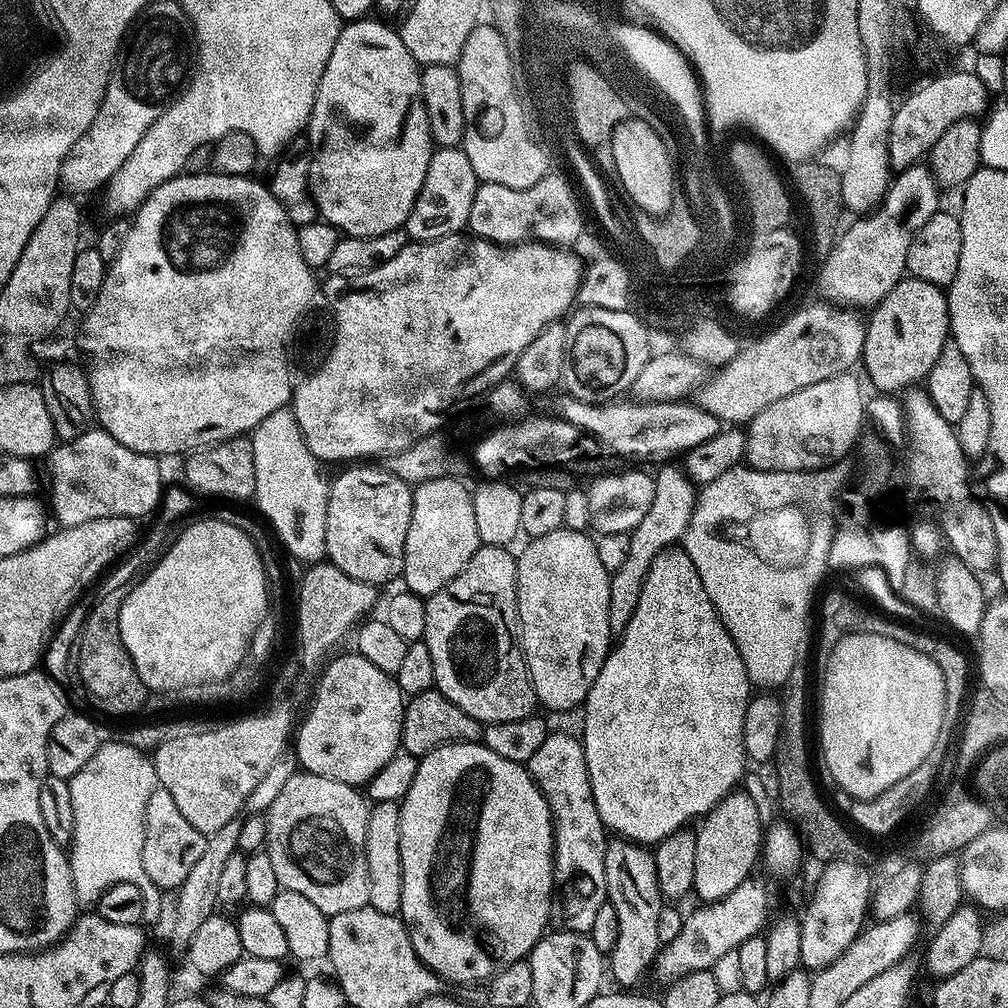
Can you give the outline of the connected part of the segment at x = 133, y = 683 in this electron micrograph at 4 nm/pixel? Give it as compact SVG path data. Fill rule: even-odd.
M123 590L116 594L114 592L104 594L100 604L96 606L92 620L88 624L84 648L82 648L82 670L84 678L94 694L98 694L102 700L96 700L98 704L86 700L86 714L93 717L100 716L132 716L136 711L145 707L150 695L144 687L142 678L138 678L138 670L134 670L134 662L122 642L120 633L120 611L122 602L128 597L128 590Z

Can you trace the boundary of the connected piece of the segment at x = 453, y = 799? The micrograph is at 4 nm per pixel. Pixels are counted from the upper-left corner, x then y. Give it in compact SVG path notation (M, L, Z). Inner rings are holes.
M477 742L477 743L475 743L475 744L440 744L440 745L439 745L439 746L438 746L438 747L437 747L437 748L435 748L435 749L434 749L434 750L430 750L430 751L429 751L429 752L428 752L428 753L427 753L427 754L426 754L426 755L424 755L424 756L421 756L421 757L419 757L419 760L418 760L418 763L417 763L417 765L416 765L416 773L415 773L415 774L414 774L414 782L410 782L410 790L406 790L406 794L405 794L405 795L404 795L404 799L403 799L403 800L401 800L401 801L399 801L399 806L400 806L400 853L401 853L401 854L402 854L402 902L401 902L401 903L400 903L400 911L399 911L399 915L400 915L400 916L401 916L401 917L402 917L402 919L403 919L403 921L404 921L404 923L405 923L405 925L407 925L407 927L408 927L408 928L409 928L409 929L411 929L411 931L412 931L412 932L413 932L413 933L415 933L415 935L416 935L416 936L417 936L417 937L419 937L419 936L418 936L418 935L420 935L420 936L421 936L421 940L419 940L419 939L417 939L417 940L416 940L416 941L415 941L415 944L414 944L414 947L415 947L415 949L416 949L416 951L417 951L417 953L418 953L418 955L419 955L419 957L420 957L420 959L421 959L421 961L423 961L423 963L424 963L424 964L425 964L425 965L427 965L427 967L428 967L428 968L429 968L429 969L431 969L431 971L432 971L432 972L433 972L433 973L435 973L435 975L436 975L436 972L437 972L437 974L438 974L438 975L440 975L440 976L445 976L445 978L446 978L446 979L448 979L448 980L461 980L461 982L462 982L462 983L464 983L464 984L468 984L468 983L470 983L470 982L471 982L471 980L484 980L484 982L488 982L488 981L491 981L491 979L492 979L492 977L493 977L493 976L495 976L495 975L496 975L496 973L497 973L497 972L499 972L499 971L500 971L500 969L502 969L502 968L505 968L505 967L506 967L506 966L510 966L510 965L511 965L511 964L513 964L513 963L514 963L514 962L518 962L518 961L519 961L519 960L523 960L523 959L525 959L525 957L527 957L527 955L528 955L528 953L529 953L529 952L531 952L531 950L532 950L532 947L533 947L533 946L534 946L534 945L535 945L535 944L536 944L536 943L537 943L537 942L539 942L539 940L540 940L540 937L541 937L541 936L543 936L543 935L545 935L545 932L546 932L546 927L545 927L545 928L544 928L544 923L546 923L546 922L547 922L547 920L548 920L548 916L549 916L549 920L550 920L550 905L551 905L551 904L552 904L552 903L553 903L553 900L554 900L554 897L553 897L553 895L552 895L552 818L551 818L551 816L549 816L549 815L548 815L548 804L547 804L547 803L546 803L546 802L545 802L545 800L544 800L544 795L542 795L542 794L541 794L541 792L540 792L540 791L539 791L539 790L538 790L538 788L537 788L537 786L536 786L536 783L535 783L535 782L533 782L533 781L532 781L532 776L531 776L531 775L529 775L529 773L528 773L528 770L527 770L527 767L525 767L525 765L522 765L522 764L519 764L519 763L518 763L518 762L510 762L510 758L502 758L502 757L501 757L501 756L500 756L500 755L498 755L498 754L494 754L494 750L490 750L490 749L489 749L489 748L488 748L488 747L486 747L486 745L485 745L485 744L483 744L483 742Z

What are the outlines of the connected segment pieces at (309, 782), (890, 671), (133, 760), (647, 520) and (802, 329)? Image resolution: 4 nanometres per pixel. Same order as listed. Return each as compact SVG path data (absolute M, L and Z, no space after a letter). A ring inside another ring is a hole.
M297 770L290 778L290 782L286 782L286 786L282 786L282 794L278 794L278 798L274 798L274 806L270 806L266 813L268 821L266 851L270 858L270 866L274 866L274 874L280 883L281 889L292 890L294 894L302 894L307 901L314 902L314 906L318 906L318 910L322 910L322 914L326 914L329 918L338 914L346 914L346 910L358 910L359 908L369 907L368 871L366 870L366 822L368 821L370 804L361 793L360 797L356 792L359 791L346 782L334 782L334 778L322 778L313 772Z
M850 634L843 636L827 653L828 665L824 668L824 681L820 684L820 752L824 755L824 764L832 775L832 780L850 796L853 801L872 802L876 797L890 790L896 783L908 780L914 770L922 766L922 762L930 753L937 751L936 743L940 740L940 731L944 728L944 708L949 707L946 694L947 680L942 670L926 654L922 654L911 644L903 644L894 638L886 638L878 634Z
M120 738L101 743L100 749L86 762L78 774L68 781L70 786L70 806L72 807L72 843L68 865L72 871L72 885L76 888L76 903L95 905L100 896L110 886L118 882L140 884L144 880L142 870L142 838L144 837L144 819L146 802L150 794L158 787L156 768L143 751L132 744L125 744Z
M672 462L665 463L661 468L664 469L654 476L654 502L650 502L650 510L646 510L642 522L638 522L638 526L630 533L630 551L626 562L622 562L622 566L618 566L618 570L611 573L610 630L613 634L623 632L630 618L634 618L634 610L638 606L638 598L642 594L642 586L646 582L646 574L654 558L658 558L662 550L679 545L683 541L686 526L696 505L698 488L689 480L687 473Z
M819 303L794 313L757 344L741 347L733 360L713 371L716 373L695 389L696 405L725 425L747 426L770 402L778 402L778 398L786 398L786 394L794 394L802 386L814 386L814 382L849 371L864 351L865 321L847 307Z

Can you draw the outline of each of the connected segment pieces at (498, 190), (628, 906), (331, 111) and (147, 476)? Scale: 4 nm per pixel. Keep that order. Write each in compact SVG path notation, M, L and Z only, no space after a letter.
M545 174L534 186L529 188L511 188L497 184L481 183L474 194L474 202L470 202L467 231L473 237L487 240L489 244L511 246L525 242L543 242L553 246L572 246L572 243L584 232L585 213L581 209L581 201L577 193L572 193L568 180L564 176Z
M612 838L605 843L604 861L606 862L606 890L607 903L614 906L614 914L618 914L618 942L614 942L614 950L610 954L610 976L617 980L619 987L624 990L631 984L639 982L644 971L655 961L658 949L662 942L658 938L658 918L662 907L660 887L656 885L656 867L652 852L645 845L634 844L631 840Z
M372 18L353 20L341 27L338 42L334 42L334 50L330 50L326 70L322 70L322 78L318 82L314 106L306 129L308 148L312 151L310 172L314 177L310 184L310 191L316 201L316 211L319 219L326 224L333 224L336 231L344 236L381 236L387 232L403 229L407 225L410 210L422 190L422 182L426 178L426 166L430 162L434 151L432 131L430 130L424 99L422 98L422 86L420 85L421 65L416 63L416 60L403 44L399 31L392 30L391 32L386 25L368 19Z
M92 427L84 430L89 432L82 433L80 437L77 435L71 442L64 442L53 448L46 460L48 472L52 475L52 504L60 515L58 522L60 528L73 528L87 520L107 516L141 518L140 516L150 515L160 500L162 481L157 457L147 456L138 450L130 450L130 446L122 446L122 442L115 440L103 428Z

